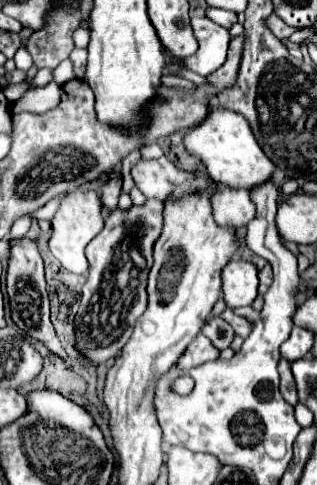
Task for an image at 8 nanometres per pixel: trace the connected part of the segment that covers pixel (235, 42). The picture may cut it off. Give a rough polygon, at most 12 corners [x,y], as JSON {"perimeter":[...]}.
{"perimeter":[[242,36],[232,38],[228,58],[208,76],[206,92],[232,86],[242,58]]}

